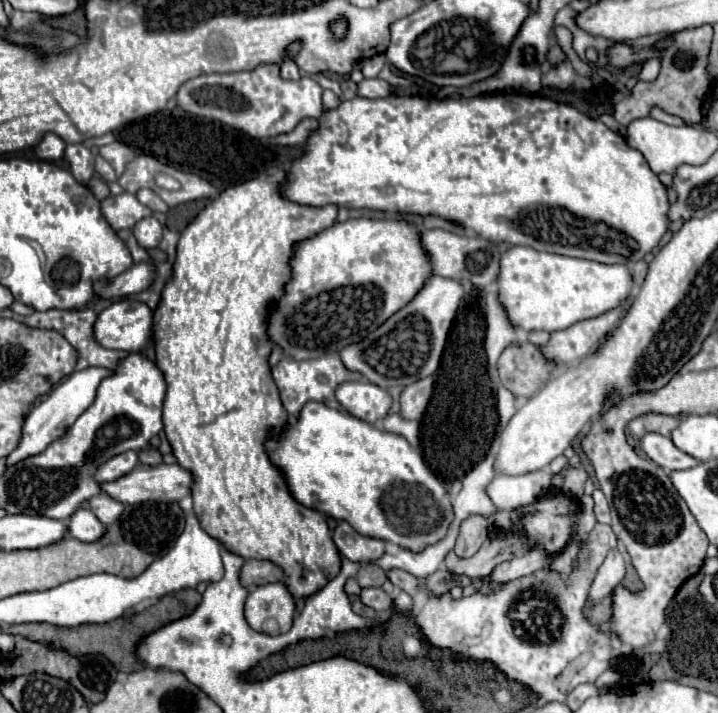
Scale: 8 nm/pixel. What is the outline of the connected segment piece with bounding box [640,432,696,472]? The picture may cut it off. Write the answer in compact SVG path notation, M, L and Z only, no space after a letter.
M648 432L648 434L644 434L644 438L640 438L640 446L652 462L656 462L658 466L662 466L668 472L686 470L686 468L696 466L696 458L688 456L686 452L680 452L668 436Z

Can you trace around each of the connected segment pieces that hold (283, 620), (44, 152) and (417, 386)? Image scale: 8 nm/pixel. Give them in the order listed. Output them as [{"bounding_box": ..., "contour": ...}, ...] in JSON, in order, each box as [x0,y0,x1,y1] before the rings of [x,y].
[{"bounding_box":[246,582,296,634],"contour":[[[284,582],[256,586],[246,600],[246,620],[262,634],[284,634],[292,628],[296,602]]]},{"bounding_box":[36,134,66,162],"contour":[[[46,134],[44,138],[42,138],[42,142],[36,146],[36,156],[40,158],[40,160],[48,160],[48,162],[52,162],[52,160],[60,160],[62,156],[64,156],[64,148],[66,148],[66,142],[60,138],[60,136],[56,136],[56,134]]]},{"bounding_box":[400,376,434,418],"contour":[[[434,376],[422,378],[420,382],[414,382],[410,386],[404,388],[402,396],[400,396],[400,414],[404,418],[420,418],[432,398],[432,390],[434,390]]]}]

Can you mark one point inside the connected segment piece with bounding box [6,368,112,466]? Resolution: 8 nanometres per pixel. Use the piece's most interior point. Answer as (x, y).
(52, 417)

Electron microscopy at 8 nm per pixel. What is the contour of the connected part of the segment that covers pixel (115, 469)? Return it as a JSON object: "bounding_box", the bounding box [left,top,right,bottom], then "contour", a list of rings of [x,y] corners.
{"bounding_box":[96,450,140,482],"contour":[[[128,450],[124,454],[118,454],[112,460],[108,460],[104,466],[98,468],[96,480],[98,482],[114,482],[114,480],[122,478],[124,474],[132,472],[134,466],[138,466],[138,462],[140,462],[138,460],[138,452],[134,452],[134,450]]]}

